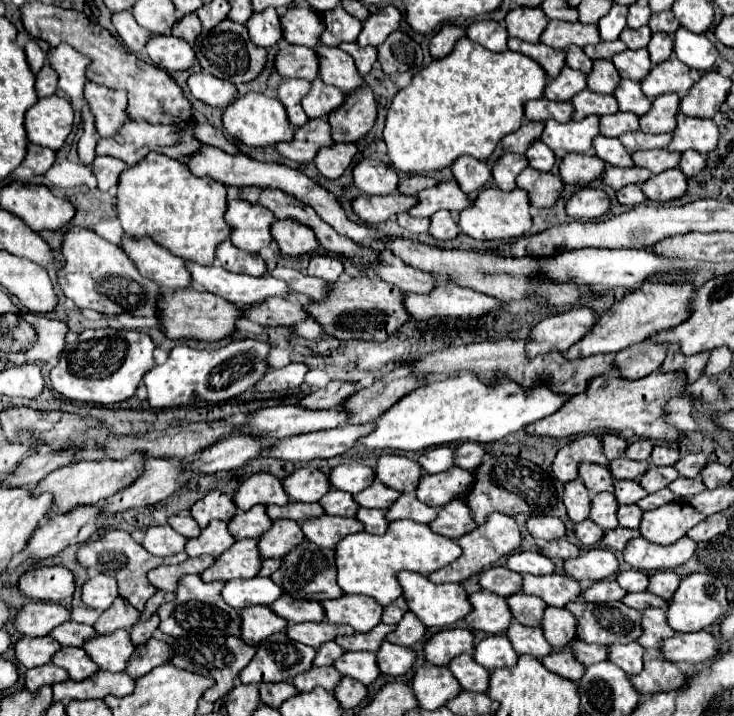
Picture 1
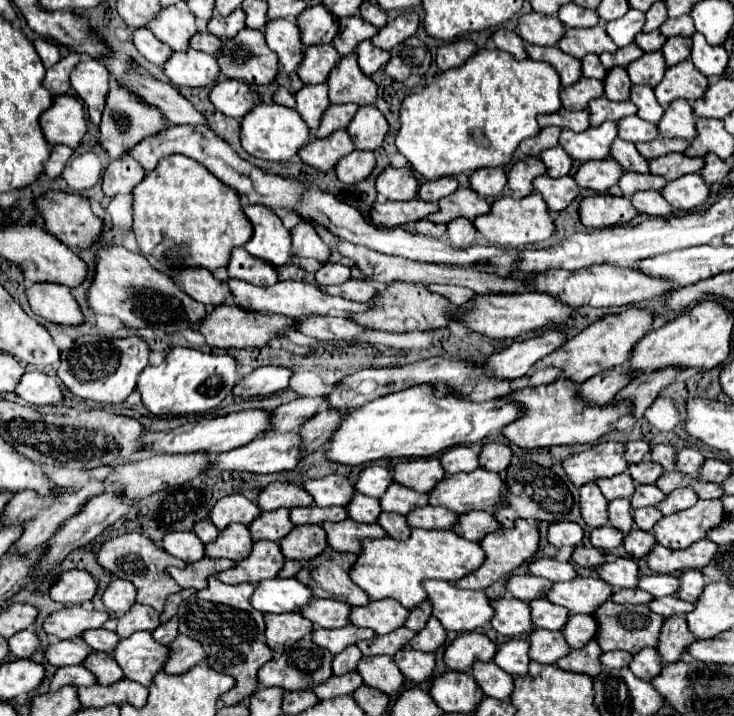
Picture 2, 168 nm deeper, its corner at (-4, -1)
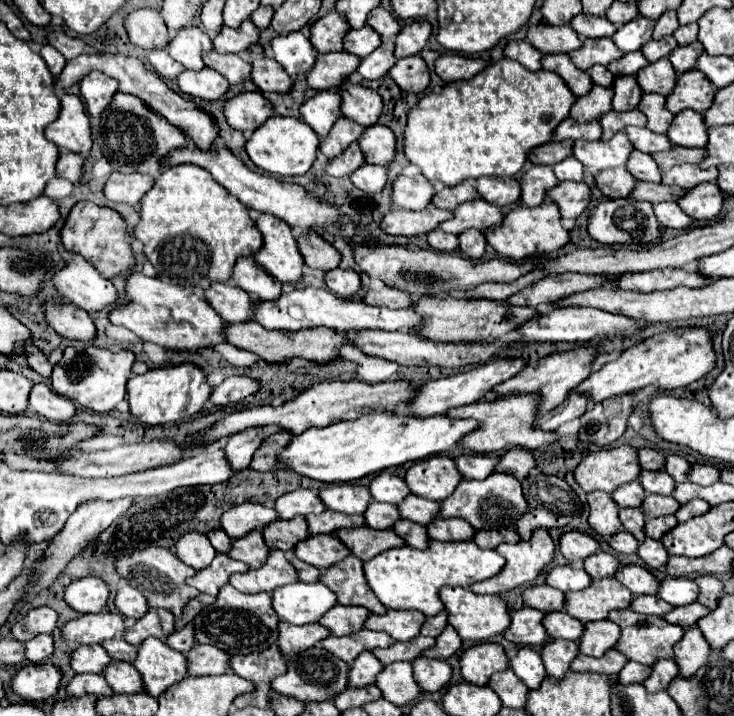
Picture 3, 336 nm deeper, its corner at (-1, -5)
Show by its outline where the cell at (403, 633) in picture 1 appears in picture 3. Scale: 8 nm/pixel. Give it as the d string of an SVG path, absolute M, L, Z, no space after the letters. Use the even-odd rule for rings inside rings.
M446 626L442 630L442 634L436 638L436 644L428 650L422 652L422 656L426 658L438 658L438 660L444 660L448 656L452 656L462 644L462 638L456 634L456 630L452 626Z

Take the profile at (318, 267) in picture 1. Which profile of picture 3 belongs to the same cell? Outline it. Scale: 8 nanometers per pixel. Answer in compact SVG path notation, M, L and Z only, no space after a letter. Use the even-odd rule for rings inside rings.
M350 268L328 270L324 276L324 282L330 292L334 292L336 296L342 296L342 298L348 298L360 290L360 276Z

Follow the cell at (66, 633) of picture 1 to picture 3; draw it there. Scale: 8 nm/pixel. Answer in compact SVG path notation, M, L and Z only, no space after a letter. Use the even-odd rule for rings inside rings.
M112 638L112 640L104 640L104 644L100 644L108 656L112 656L112 660L126 660L126 662L132 662L134 656L136 656L136 646L128 644L126 640L122 638Z

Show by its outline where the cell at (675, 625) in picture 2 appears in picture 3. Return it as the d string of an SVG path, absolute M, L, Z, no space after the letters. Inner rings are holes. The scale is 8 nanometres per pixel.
M696 626L684 628L682 640L674 648L674 662L678 666L680 676L692 676L700 666L706 664L710 654L710 646L704 640L702 632Z

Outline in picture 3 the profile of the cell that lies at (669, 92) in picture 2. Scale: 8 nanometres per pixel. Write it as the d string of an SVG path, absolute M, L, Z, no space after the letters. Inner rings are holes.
M696 68L678 74L676 88L672 90L672 96L666 96L666 108L672 114L678 114L680 110L696 110L704 114L714 100L714 88L710 80L698 72Z

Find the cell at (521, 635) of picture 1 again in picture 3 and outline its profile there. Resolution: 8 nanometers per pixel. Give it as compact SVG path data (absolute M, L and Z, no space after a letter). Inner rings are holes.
M548 640L540 650L546 674L554 678L562 678L568 672L576 654L578 646L572 640Z

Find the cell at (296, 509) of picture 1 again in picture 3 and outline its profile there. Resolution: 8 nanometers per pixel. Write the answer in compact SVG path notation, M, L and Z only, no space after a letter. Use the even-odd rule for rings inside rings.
M326 510L320 516L306 516L310 534L332 534L338 528L354 528L364 526L364 516L350 516L342 512Z

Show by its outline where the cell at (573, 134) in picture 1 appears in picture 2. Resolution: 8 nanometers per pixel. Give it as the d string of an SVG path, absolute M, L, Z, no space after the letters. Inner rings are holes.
M601 124L599 128L589 128L585 132L563 130L559 138L559 146L573 156L577 162L589 160L605 160L611 154L611 144L617 138L617 124Z

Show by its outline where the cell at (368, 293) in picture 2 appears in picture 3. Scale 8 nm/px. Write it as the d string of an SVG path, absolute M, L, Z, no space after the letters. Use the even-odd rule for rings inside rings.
M384 288L380 292L368 290L362 296L362 302L366 304L378 304L378 306L388 306L388 308L408 308L410 306L410 298L398 290L392 288Z

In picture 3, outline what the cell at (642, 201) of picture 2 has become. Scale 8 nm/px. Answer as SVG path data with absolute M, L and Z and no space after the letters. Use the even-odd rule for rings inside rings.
M660 202L660 204L654 204L652 206L658 222L662 226L668 226L668 228L684 228L692 222L692 218L688 218L676 202Z

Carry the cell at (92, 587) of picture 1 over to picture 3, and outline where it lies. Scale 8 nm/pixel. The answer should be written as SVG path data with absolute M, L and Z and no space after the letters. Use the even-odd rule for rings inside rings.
M124 584L118 588L116 598L114 598L114 606L126 618L140 618L148 610L146 598L142 596L142 592L132 588L130 584Z

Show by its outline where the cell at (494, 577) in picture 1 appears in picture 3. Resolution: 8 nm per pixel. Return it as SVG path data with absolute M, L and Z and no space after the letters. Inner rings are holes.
M540 584L540 586L528 586L522 592L522 600L526 606L532 606L540 612L552 612L552 610L562 610L564 608L564 592Z

